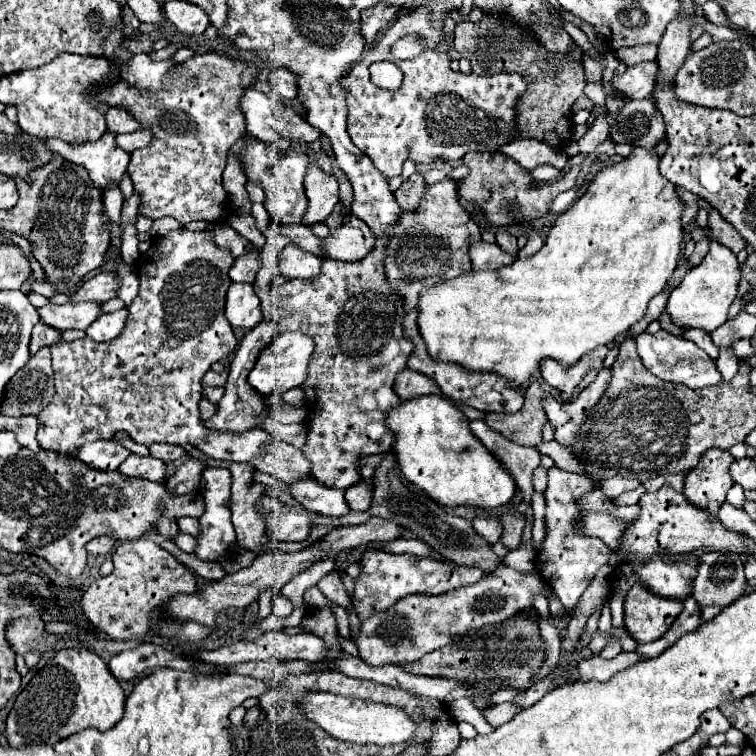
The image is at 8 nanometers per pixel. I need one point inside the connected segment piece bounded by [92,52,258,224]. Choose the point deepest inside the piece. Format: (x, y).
(194, 120)

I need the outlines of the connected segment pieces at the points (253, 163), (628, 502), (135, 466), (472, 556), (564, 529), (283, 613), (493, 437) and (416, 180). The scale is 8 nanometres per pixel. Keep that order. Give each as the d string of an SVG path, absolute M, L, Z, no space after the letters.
M250 138L246 150L242 152L242 160L244 160L244 172L248 180L260 182L264 186L268 194L266 206L270 216L278 224L302 224L302 218L308 208L308 198L304 194L304 176L308 170L308 156L296 148L292 148L288 154L278 156L268 144L256 138Z
M638 486L636 490L632 490L632 492L626 492L626 494L620 494L618 496L618 500L614 498L614 504L616 506L632 506L632 504L636 504L638 500L640 500L640 496L644 494L646 490L644 490L644 486Z
M130 454L118 468L120 474L128 476L128 478L146 478L158 484L164 484L164 476L166 476L166 464L152 458L152 456L136 456Z
M384 454L384 460L374 470L374 500L370 506L370 516L380 516L384 520L392 520L406 530L412 530L420 540L430 544L442 558L458 564L458 566L478 566L484 574L490 574L504 562L502 556L494 554L492 544L488 544L482 536L476 534L470 520L452 516L444 512L428 494L418 494L408 488L394 472L394 458Z
M556 466L548 470L548 488L544 492L546 494L546 514L544 514L546 536L540 552L534 558L534 566L540 572L540 576L548 582L552 592L560 598L560 602L568 608L578 602L582 592L596 576L598 568L604 566L612 554L612 550L600 538L584 536L578 528L578 522L584 516L584 510L578 508L578 500L586 492L592 492L594 488L596 486L590 476L564 472Z
M276 594L274 600L272 600L272 608L274 608L274 614L278 618L286 618L292 614L292 602L284 596L284 594Z
M474 420L470 424L470 428L484 442L484 446L490 448L490 452L510 470L510 474L516 480L516 486L524 494L524 502L531 504L532 494L534 494L532 472L540 466L540 452L538 452L538 448L518 446L518 444L506 440L498 432L490 430L484 420Z
M414 172L408 180L402 182L402 186L394 192L396 202L400 204L402 210L414 210L418 206L418 202L424 196L424 190L428 188L428 184L424 182L424 176L420 172Z

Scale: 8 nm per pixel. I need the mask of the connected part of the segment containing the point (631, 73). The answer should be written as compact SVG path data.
M642 62L638 66L628 68L622 76L616 76L610 88L628 98L650 98L656 84L656 74L656 62Z

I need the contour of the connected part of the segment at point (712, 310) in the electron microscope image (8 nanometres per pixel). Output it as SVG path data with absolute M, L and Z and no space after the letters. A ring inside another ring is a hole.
M710 238L710 250L704 260L682 278L680 286L670 292L666 312L680 328L702 328L706 332L712 332L728 320L728 308L738 294L738 282L740 264L736 256L716 238Z

